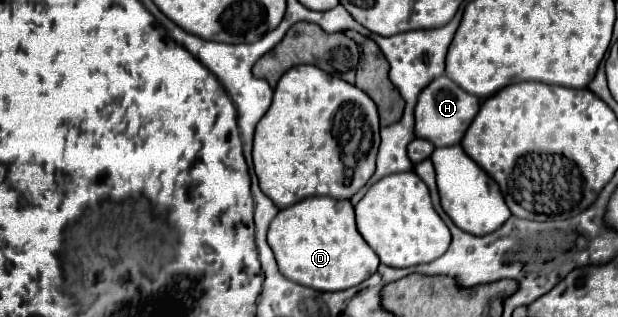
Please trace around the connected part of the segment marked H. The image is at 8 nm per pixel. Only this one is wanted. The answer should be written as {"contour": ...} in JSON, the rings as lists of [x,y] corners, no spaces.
{"contour":[[[441,75],[429,83],[417,99],[415,105],[415,137],[429,139],[435,147],[447,147],[461,143],[469,123],[479,111],[479,97],[463,91],[457,83],[453,83],[447,75]]]}

